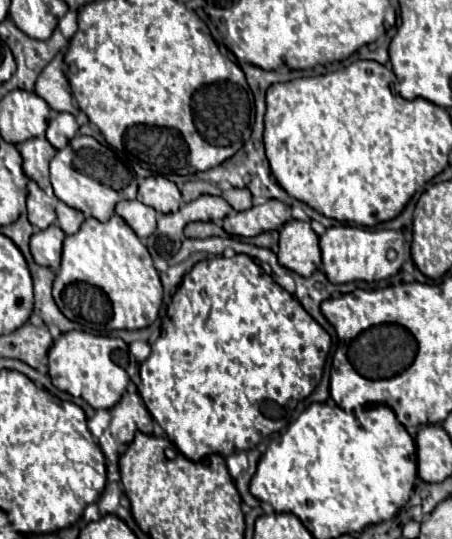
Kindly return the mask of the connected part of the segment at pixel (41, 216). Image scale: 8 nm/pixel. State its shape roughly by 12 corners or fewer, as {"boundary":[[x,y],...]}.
{"boundary":[[27,184],[26,207],[35,230],[55,222],[53,200]]}

